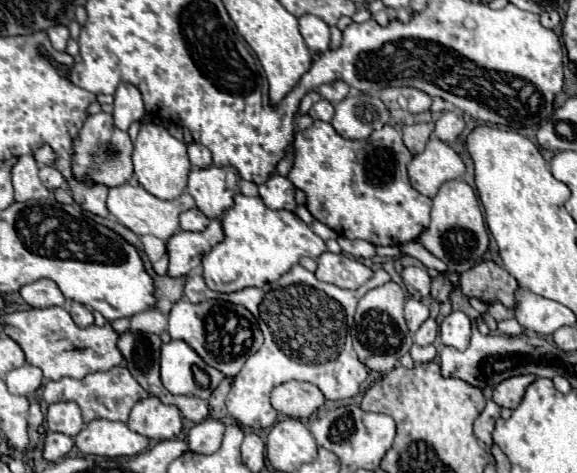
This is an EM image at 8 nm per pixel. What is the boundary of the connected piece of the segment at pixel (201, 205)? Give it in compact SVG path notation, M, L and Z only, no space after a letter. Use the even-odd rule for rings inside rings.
M209 166L201 170L191 170L189 172L189 184L187 192L195 198L197 208L207 216L207 218L219 218L223 212L233 208L233 196L239 192L237 186L229 186L227 174L235 172L235 168L219 168L219 166Z

